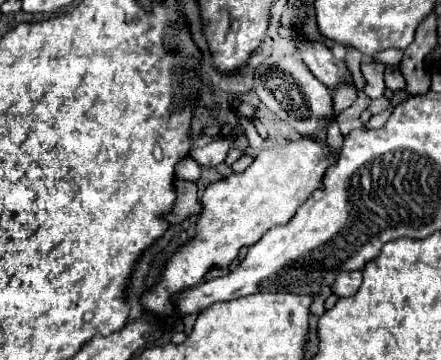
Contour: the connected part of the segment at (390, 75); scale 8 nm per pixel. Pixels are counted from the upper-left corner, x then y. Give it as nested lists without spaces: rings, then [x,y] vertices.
[[[387,68],[384,75],[385,88],[391,90],[391,92],[397,92],[405,88],[405,78],[403,74],[397,68]]]

